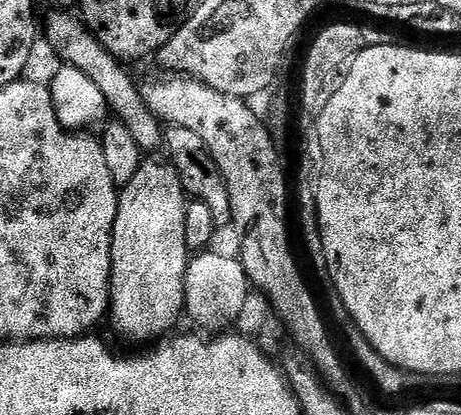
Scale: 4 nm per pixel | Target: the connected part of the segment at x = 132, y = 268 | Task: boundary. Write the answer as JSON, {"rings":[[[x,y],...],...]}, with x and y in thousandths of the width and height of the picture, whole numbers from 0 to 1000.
{"rings":[[[308,386],[306,400],[260,458],[254,480],[254,516],[241,576],[241,672],[236,675],[234,771],[245,771],[245,793],[280,822],[349,817],[369,800],[384,761],[401,754],[401,646],[414,602],[397,566],[397,528],[406,467],[393,446],[382,407],[356,386]]]}

